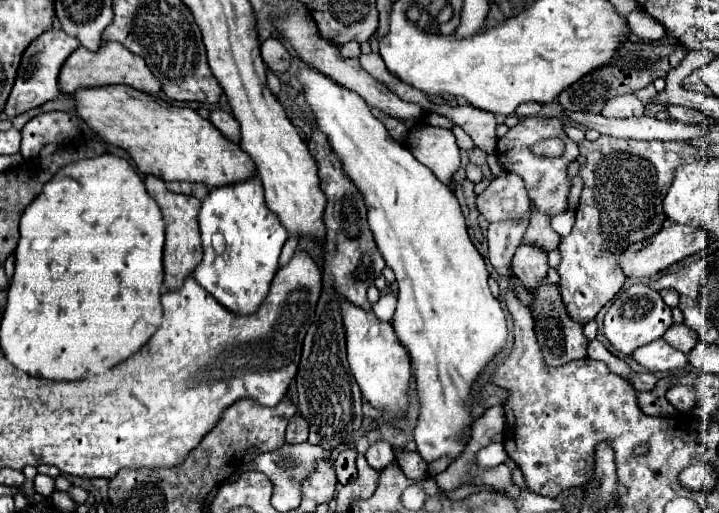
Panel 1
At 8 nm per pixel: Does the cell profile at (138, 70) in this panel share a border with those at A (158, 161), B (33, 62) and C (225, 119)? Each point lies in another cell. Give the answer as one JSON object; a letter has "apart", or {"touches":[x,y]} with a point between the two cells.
{"A":{"touches":[115,84]},"B":{"touches":[60,69]},"C":"apart"}

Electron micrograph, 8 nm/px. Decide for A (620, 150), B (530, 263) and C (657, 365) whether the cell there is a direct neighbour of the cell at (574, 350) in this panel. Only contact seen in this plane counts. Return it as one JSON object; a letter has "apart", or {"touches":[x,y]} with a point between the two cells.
{"A":{"touches":[566,310]},"B":{"touches":[538,286]},"C":"apart"}

